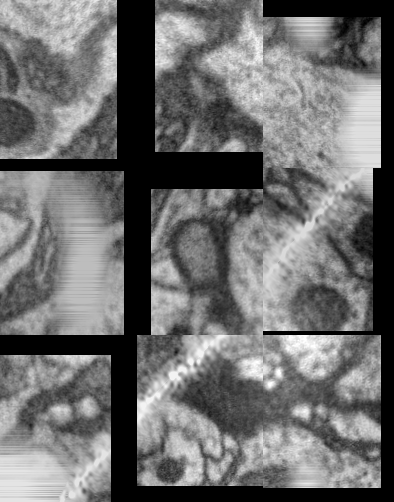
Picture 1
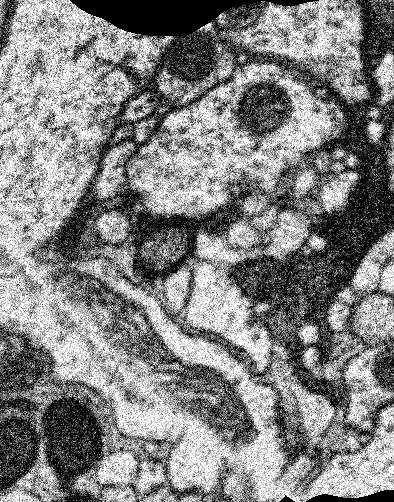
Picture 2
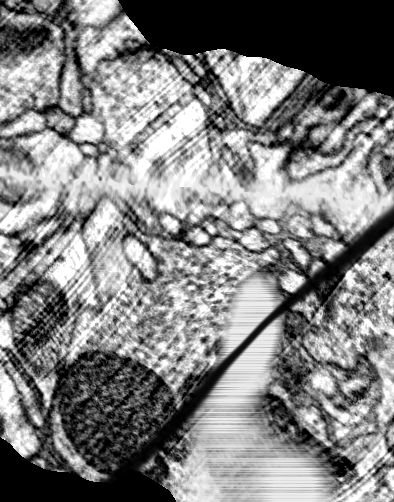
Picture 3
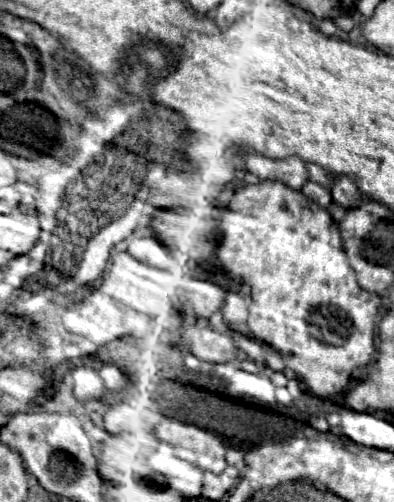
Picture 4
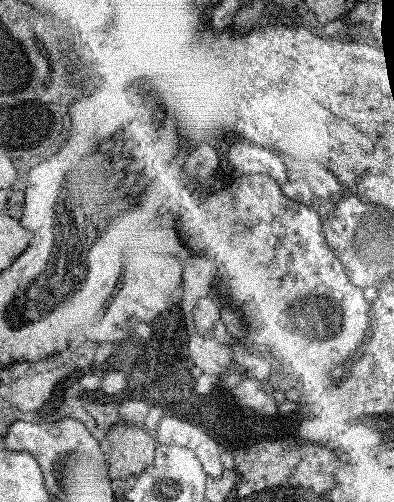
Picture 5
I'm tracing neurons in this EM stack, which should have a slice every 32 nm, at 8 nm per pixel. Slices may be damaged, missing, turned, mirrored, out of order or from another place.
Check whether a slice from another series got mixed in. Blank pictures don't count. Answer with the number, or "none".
3

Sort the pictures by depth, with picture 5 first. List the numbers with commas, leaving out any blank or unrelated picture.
5, 2, 1, 4

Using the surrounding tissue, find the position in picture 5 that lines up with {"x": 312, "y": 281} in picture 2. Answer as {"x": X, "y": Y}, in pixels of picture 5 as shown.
{"x": 169, "y": 382}

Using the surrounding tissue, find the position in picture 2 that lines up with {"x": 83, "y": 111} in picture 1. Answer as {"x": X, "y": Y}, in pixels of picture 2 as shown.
{"x": 71, "y": 345}

